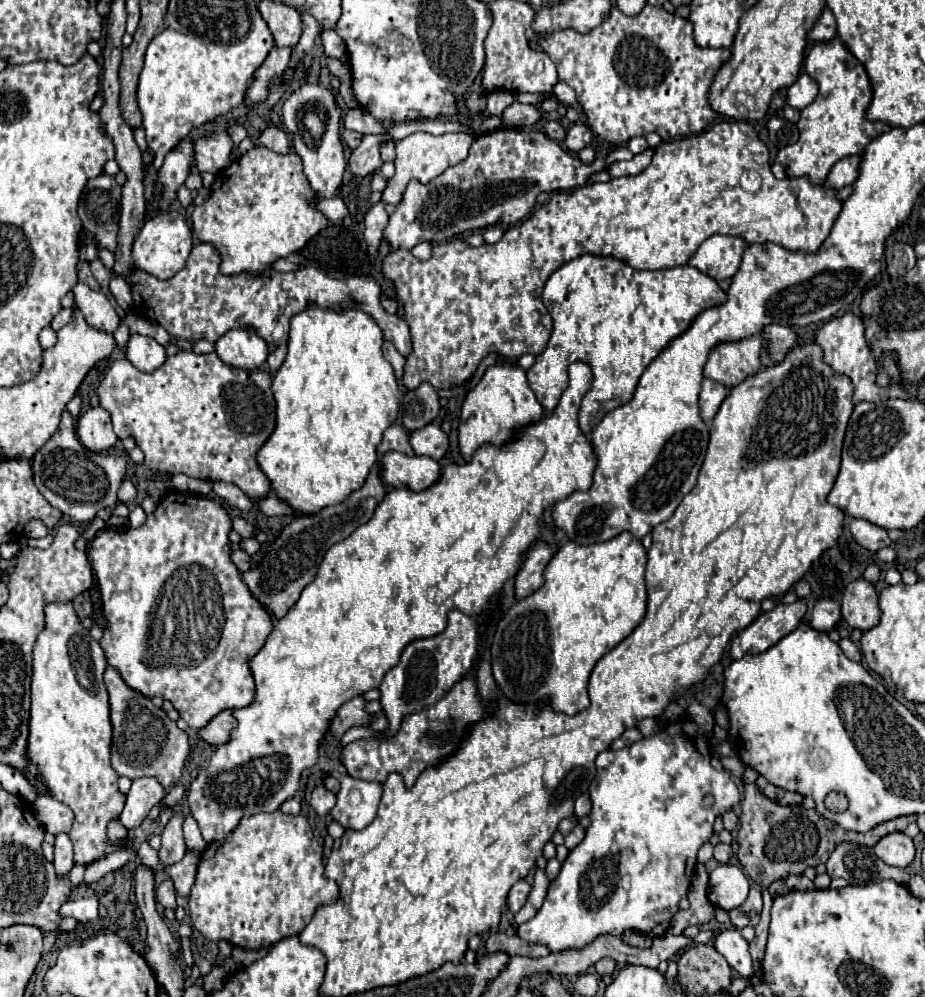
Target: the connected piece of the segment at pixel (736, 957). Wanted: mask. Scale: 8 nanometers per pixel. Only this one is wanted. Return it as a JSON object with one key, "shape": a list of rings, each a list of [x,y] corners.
{"shape":[[[723,930],[717,934],[715,938],[715,950],[729,962],[729,966],[749,978],[753,974],[753,966],[751,966],[751,956],[749,956],[749,944],[747,940],[741,936],[739,930]]]}

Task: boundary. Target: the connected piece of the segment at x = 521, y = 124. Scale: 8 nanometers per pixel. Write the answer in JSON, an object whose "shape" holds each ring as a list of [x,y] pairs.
{"shape":[[[513,102],[511,106],[505,108],[503,116],[501,116],[501,122],[503,126],[507,128],[527,128],[527,126],[533,126],[541,120],[541,112],[537,106],[531,106],[531,104],[521,104],[521,102]]]}

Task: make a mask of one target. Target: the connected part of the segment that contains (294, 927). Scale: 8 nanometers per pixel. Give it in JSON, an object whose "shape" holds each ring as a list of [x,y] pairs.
{"shape":[[[259,812],[243,818],[229,838],[209,844],[201,852],[189,918],[207,940],[227,940],[255,950],[283,938],[297,936],[323,904],[339,900],[339,888],[325,878],[323,846],[305,816]]]}

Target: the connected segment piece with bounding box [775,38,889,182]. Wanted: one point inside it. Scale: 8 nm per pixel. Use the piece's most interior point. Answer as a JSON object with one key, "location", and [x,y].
{"location":[833,126]}

